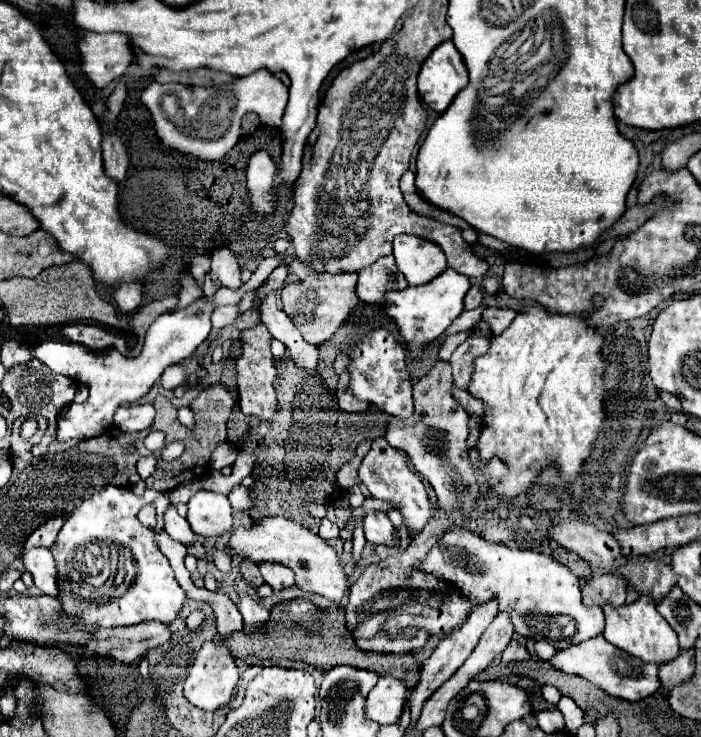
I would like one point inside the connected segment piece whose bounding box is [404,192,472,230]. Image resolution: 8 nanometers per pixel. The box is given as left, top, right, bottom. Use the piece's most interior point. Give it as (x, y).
(415, 201)

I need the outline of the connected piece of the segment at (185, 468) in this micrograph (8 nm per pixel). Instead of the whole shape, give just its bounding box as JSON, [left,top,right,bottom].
[146,384,234,490]

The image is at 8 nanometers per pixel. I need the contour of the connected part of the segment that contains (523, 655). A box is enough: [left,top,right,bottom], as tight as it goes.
[502,640,530,662]

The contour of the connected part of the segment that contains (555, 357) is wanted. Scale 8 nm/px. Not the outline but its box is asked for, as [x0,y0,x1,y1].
[468,304,604,498]

